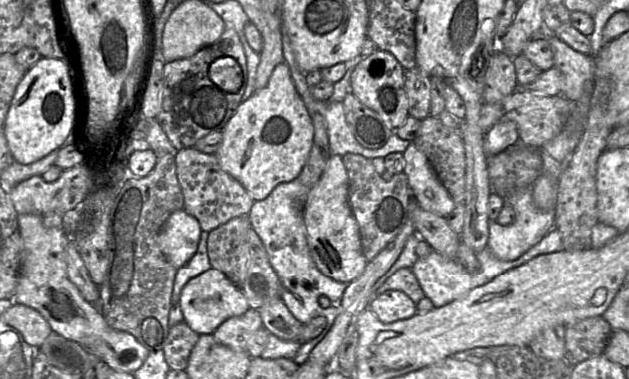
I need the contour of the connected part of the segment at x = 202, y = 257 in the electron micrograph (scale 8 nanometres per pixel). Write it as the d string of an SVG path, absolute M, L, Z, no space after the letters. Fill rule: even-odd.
M204 230L201 231L198 247L195 254L184 266L177 269L170 299L169 327L175 325L175 305L181 309L180 294L185 284L190 279L212 268L207 254L208 234L209 233L205 232Z

